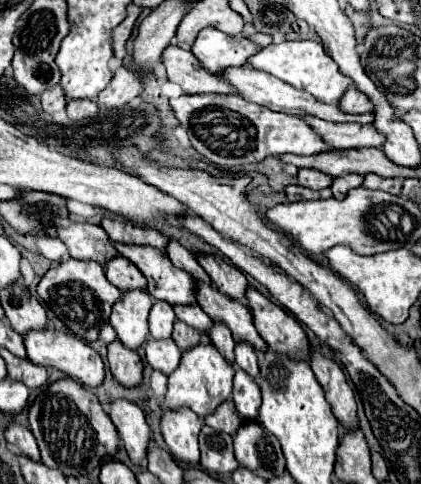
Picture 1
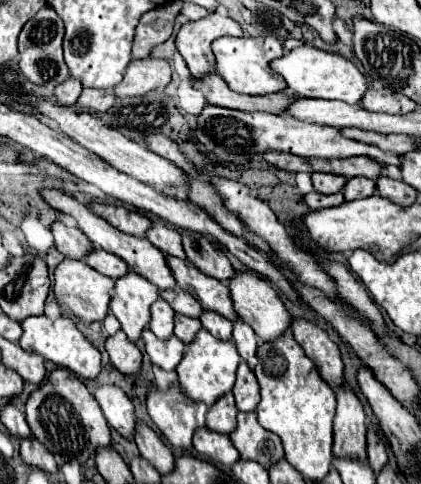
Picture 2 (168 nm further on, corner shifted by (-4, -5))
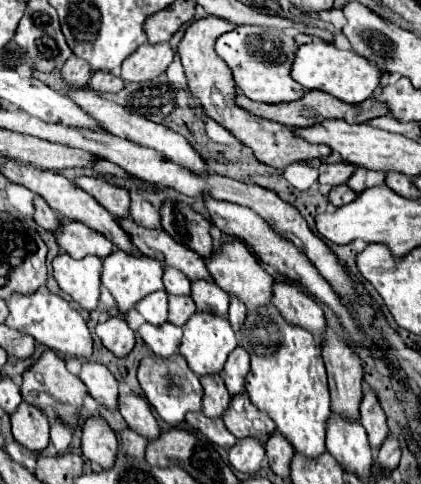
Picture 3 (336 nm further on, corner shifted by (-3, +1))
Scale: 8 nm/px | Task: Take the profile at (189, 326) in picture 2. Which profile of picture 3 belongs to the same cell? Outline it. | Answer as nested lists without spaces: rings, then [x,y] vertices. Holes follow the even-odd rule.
[[[168,296],[168,322],[174,326],[184,326],[186,320],[196,312],[196,304],[190,296]]]

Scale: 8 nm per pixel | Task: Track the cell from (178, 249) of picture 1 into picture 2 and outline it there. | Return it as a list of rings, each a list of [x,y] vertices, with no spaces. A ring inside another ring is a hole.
[[[155,224],[149,232],[147,232],[147,240],[151,240],[153,246],[157,246],[159,250],[163,250],[169,256],[187,260],[183,244],[181,244],[181,236],[177,230],[171,230],[167,224]]]

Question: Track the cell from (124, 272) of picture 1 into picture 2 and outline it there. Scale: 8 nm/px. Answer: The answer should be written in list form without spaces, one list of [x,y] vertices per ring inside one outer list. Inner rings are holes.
[[[93,250],[93,252],[85,258],[85,262],[87,262],[91,268],[95,268],[97,272],[101,272],[101,274],[113,278],[113,280],[119,280],[119,278],[123,278],[123,276],[129,272],[127,264],[125,264],[121,258],[117,258],[115,254],[107,254],[105,250]]]

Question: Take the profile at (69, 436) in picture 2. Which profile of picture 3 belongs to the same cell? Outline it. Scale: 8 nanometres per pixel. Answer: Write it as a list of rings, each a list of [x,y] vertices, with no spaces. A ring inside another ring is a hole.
[[[44,350],[42,356],[38,358],[38,362],[34,362],[28,370],[24,370],[20,392],[22,392],[22,398],[26,402],[34,404],[36,408],[44,408],[44,410],[54,408],[56,414],[58,414],[58,420],[70,424],[72,428],[78,424],[82,402],[88,394],[82,380],[78,380],[78,376],[70,374],[64,366],[64,360],[52,350]]]

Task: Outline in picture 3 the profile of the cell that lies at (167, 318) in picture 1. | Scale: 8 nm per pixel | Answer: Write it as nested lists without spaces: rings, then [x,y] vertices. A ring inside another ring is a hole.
[[[164,290],[152,292],[150,296],[144,296],[136,304],[136,310],[144,316],[146,322],[160,326],[166,322],[166,316],[168,316],[168,294]]]

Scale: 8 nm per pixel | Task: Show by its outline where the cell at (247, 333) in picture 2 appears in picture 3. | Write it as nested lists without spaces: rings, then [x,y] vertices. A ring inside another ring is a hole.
[[[236,296],[230,298],[230,308],[228,308],[228,320],[232,324],[232,328],[238,332],[238,328],[242,326],[242,320],[246,318],[246,306],[242,304],[242,300],[238,300]]]

